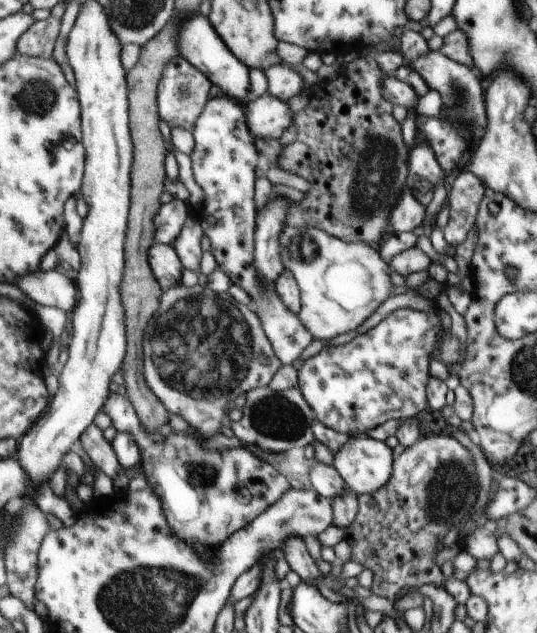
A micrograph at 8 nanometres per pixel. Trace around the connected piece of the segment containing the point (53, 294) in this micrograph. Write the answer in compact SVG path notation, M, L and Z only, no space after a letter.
M55 267L18 278L16 286L32 301L46 306L55 306L62 311L73 313L79 303L77 282L68 278L62 269Z

